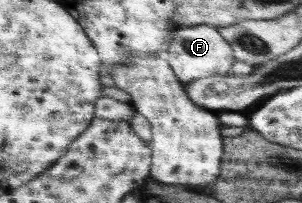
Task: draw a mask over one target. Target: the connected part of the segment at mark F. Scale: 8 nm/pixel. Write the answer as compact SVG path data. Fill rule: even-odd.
M208 24L176 27L165 52L174 75L184 84L214 74L229 75L230 67L236 60L232 55L232 46L220 36L218 28Z

